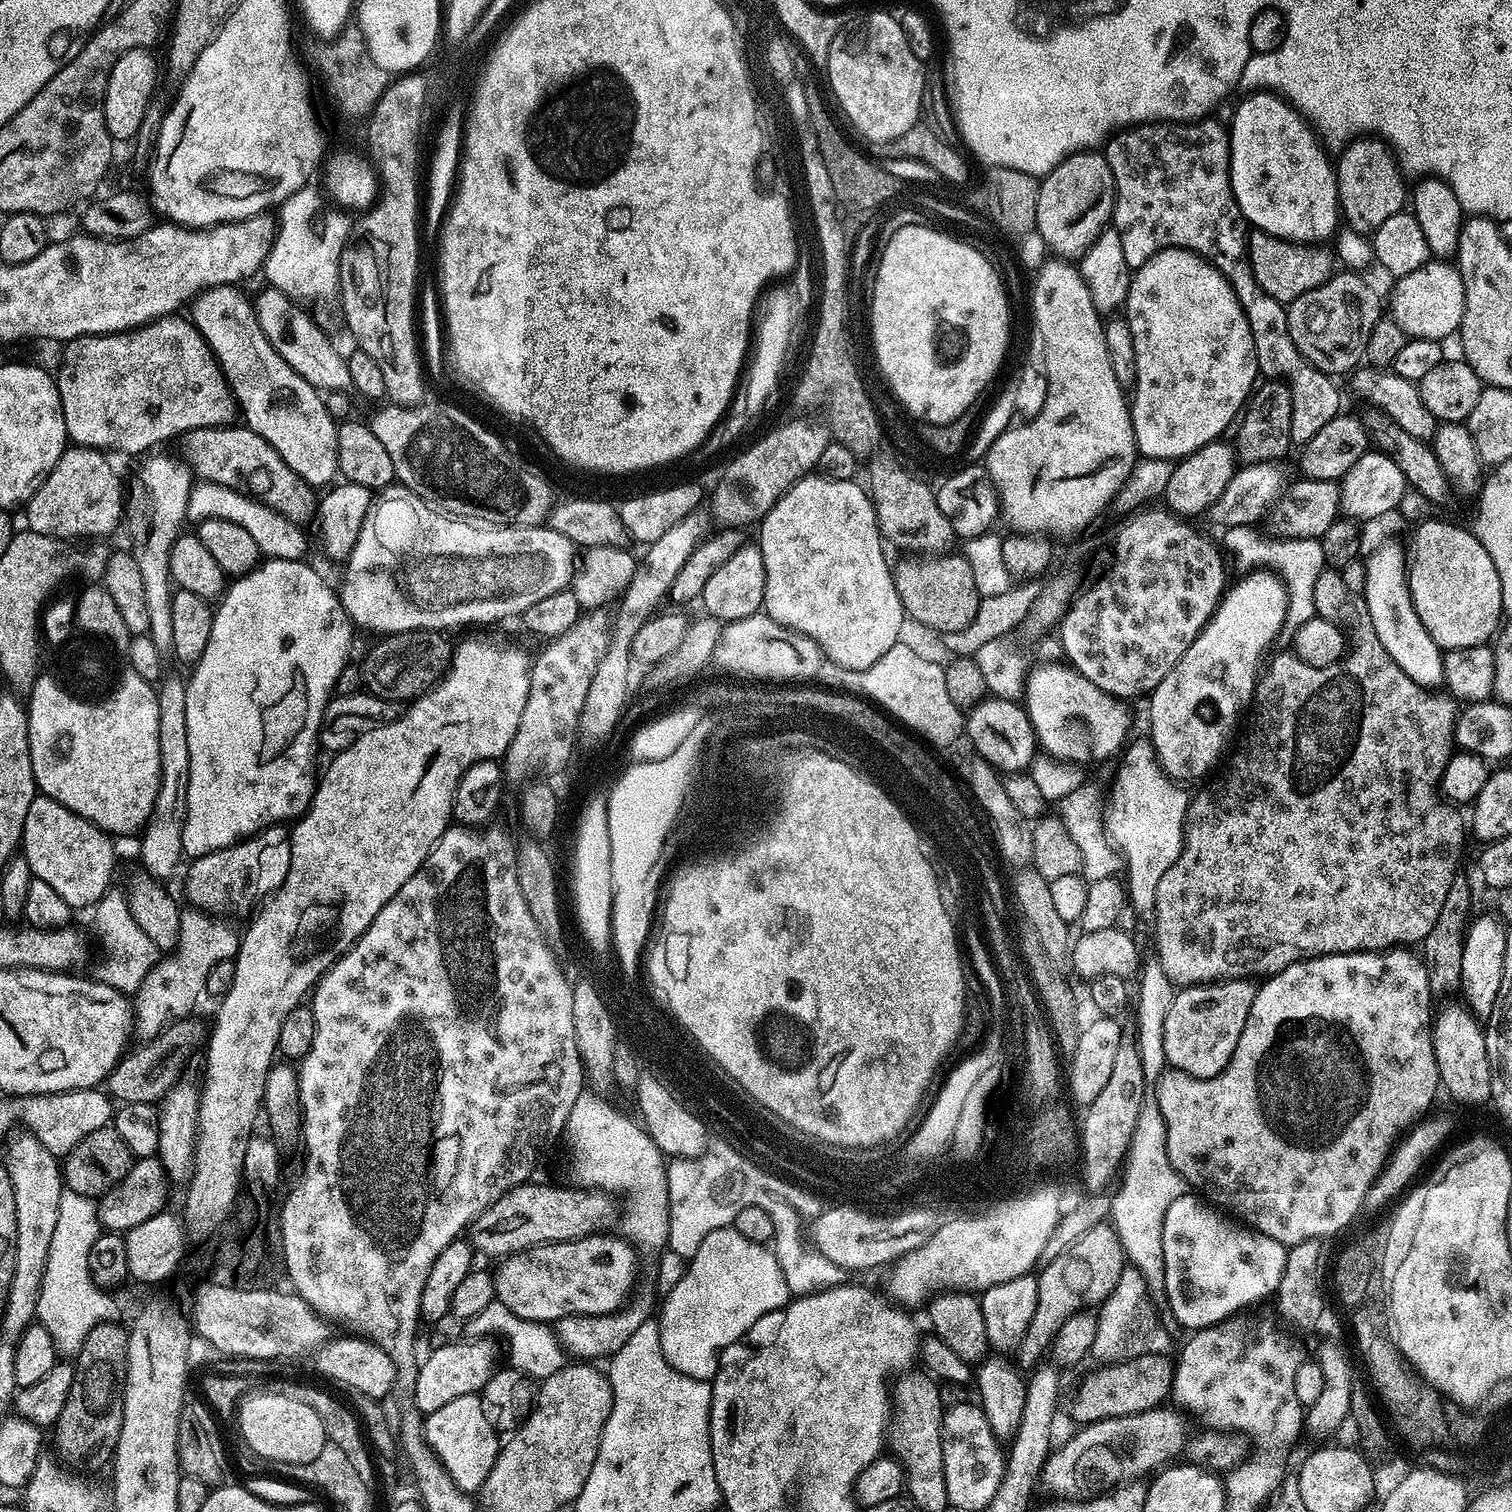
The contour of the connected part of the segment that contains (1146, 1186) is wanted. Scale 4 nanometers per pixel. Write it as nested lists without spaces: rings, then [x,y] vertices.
[[[1145,1095],[1140,1106],[1130,1146],[1124,1156],[1122,1171],[1115,1188],[1116,1193],[1112,1192],[1110,1196],[1110,1223],[1122,1242],[1125,1261],[1135,1267],[1145,1280],[1151,1303],[1156,1306],[1167,1305],[1168,1296],[1164,1293],[1162,1222],[1174,1198],[1185,1196],[1186,1185],[1170,1162],[1170,1154],[1166,1150],[1164,1119],[1158,1110],[1155,1095]]]

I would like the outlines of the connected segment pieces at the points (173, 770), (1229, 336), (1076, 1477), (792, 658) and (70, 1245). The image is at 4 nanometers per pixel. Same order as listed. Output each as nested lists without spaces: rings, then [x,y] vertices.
[[[168,684],[158,692],[158,754],[160,782],[150,818],[140,838],[140,858],[153,879],[165,880],[184,858],[182,832],[186,818],[186,790],[189,789],[190,742],[186,739],[186,687]]]
[[[1164,248],[1163,251],[1151,256],[1141,268],[1133,271],[1132,281],[1128,287],[1127,310],[1126,319],[1130,326],[1130,334],[1134,334],[1136,382],[1130,388],[1130,411],[1137,453],[1149,460],[1166,459],[1173,462],[1182,460],[1185,456],[1194,454],[1194,450],[1221,439],[1225,435],[1223,432],[1228,427],[1231,429],[1237,423],[1238,417],[1248,403],[1249,396],[1257,387],[1258,369],[1254,354],[1254,334],[1250,334],[1250,322],[1246,322],[1246,314],[1242,310],[1230,282],[1226,282],[1226,278],[1216,267],[1202,259],[1196,252],[1188,251],[1187,248]]]
[[[1161,1406],[1151,1408],[1138,1414],[1129,1416],[1108,1416],[1105,1420],[1099,1420],[1093,1424],[1083,1425],[1077,1436],[1072,1436],[1064,1445],[1049,1452],[1048,1461],[1044,1463],[1042,1473],[1042,1488],[1053,1492],[1053,1497],[1061,1501],[1090,1500],[1094,1496],[1105,1495],[1129,1482],[1136,1482],[1139,1476],[1147,1477],[1157,1470],[1163,1469],[1169,1462],[1175,1461],[1176,1456],[1185,1451],[1190,1439],[1190,1431],[1184,1425],[1184,1420],[1175,1412],[1175,1407]]]
[[[757,614],[750,618],[731,620],[723,627],[721,640],[715,647],[715,663],[724,667],[728,674],[751,672],[753,676],[763,682],[808,682],[811,676],[820,672],[820,663],[825,663],[826,657],[819,645],[815,644],[809,636],[803,636],[801,632],[795,632],[792,628],[782,626],[774,618],[766,614]]]
[[[65,1189],[59,1196],[57,1225],[54,1226],[46,1270],[42,1276],[44,1288],[39,1288],[42,1298],[38,1298],[36,1307],[37,1323],[51,1335],[57,1353],[64,1356],[75,1356],[81,1350],[78,1344],[78,1280],[86,1278],[90,1246],[97,1240],[99,1233],[97,1203],[89,1196],[77,1195]]]

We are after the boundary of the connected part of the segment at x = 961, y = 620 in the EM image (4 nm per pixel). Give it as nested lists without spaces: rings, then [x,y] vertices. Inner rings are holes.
[[[904,554],[892,568],[892,581],[905,613],[911,619],[913,616],[922,627],[933,628],[937,634],[961,631],[970,626],[981,599],[970,562],[963,554],[952,555]]]

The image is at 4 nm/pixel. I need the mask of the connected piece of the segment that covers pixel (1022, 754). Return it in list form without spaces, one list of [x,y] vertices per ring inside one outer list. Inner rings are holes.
[[[984,698],[972,705],[966,716],[966,736],[972,739],[971,747],[975,752],[1004,774],[1025,771],[1038,755],[1036,731],[1027,711],[1015,700]]]

